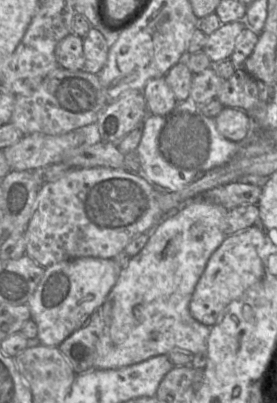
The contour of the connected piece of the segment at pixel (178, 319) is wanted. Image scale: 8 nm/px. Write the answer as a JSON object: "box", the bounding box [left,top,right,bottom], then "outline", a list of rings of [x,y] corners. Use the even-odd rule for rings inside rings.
{"box":[94,198,229,369],"outline":[[[194,198],[195,201],[189,201],[174,212],[167,214],[149,233],[149,240],[144,248],[135,256],[131,257],[127,267],[120,270],[118,279],[106,297],[105,302],[101,306],[102,317],[104,321],[103,332],[96,344],[96,359],[94,369],[117,369],[128,365],[145,361],[157,355],[168,355],[169,351],[174,348],[182,348],[190,351],[192,354],[206,352],[207,341],[210,334],[210,327],[197,321],[189,311],[189,303],[191,301],[194,289],[203,274],[207,262],[214,251],[222,244],[227,236],[227,215],[229,209],[226,207],[207,202],[202,198]]]}

